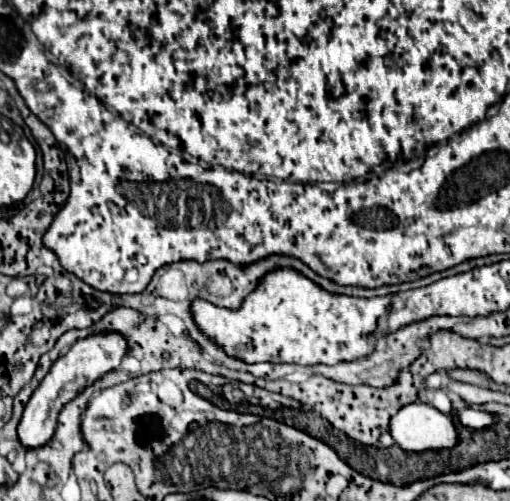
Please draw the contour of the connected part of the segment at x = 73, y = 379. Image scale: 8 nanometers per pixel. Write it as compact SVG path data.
M115 330L91 334L87 338L77 340L69 348L69 352L63 354L53 364L51 372L43 378L43 382L39 384L39 388L33 392L31 400L27 402L23 418L21 418L19 428L17 428L21 448L23 450L33 450L33 448L45 446L53 438L53 434L55 434L59 410L63 410L63 406L67 402L71 402L77 394L81 394L87 386L91 386L93 382L101 380L105 374L117 370L121 360L123 360L123 356L127 356L127 354L129 354L127 338L123 338L123 334L119 334Z

